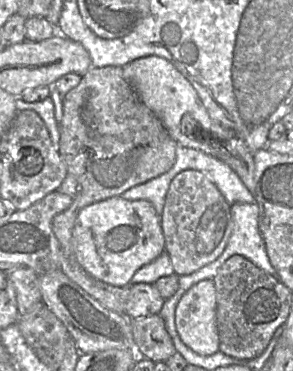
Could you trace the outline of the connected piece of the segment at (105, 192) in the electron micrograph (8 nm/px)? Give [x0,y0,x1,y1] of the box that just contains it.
[52,66,177,314]

